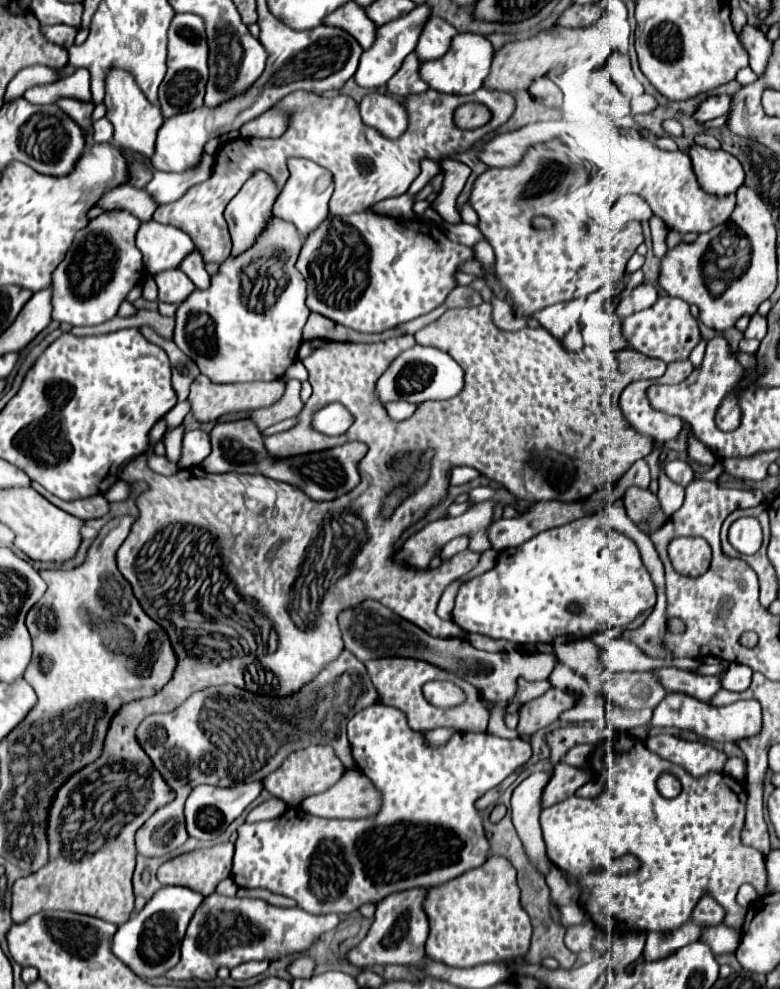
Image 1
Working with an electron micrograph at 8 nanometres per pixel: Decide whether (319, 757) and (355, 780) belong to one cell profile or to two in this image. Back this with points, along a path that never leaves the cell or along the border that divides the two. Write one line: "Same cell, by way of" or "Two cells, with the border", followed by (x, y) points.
Two cells, with the border (300, 807), (307, 797), (310, 797), (312, 794), (322, 793), (335, 785), (346, 770)

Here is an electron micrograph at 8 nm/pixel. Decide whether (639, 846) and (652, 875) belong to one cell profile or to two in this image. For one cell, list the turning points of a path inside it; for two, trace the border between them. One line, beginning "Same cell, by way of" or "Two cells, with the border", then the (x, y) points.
Same cell, by way of (653, 874)

